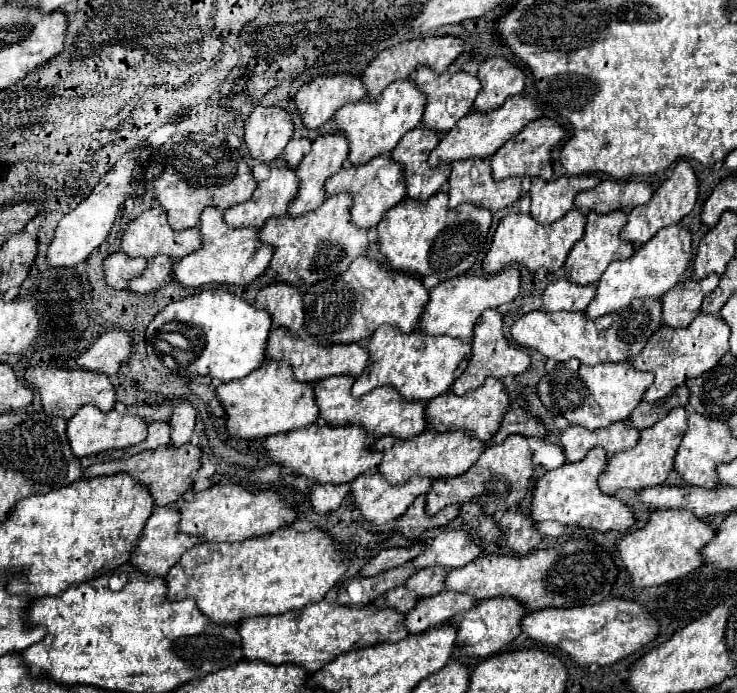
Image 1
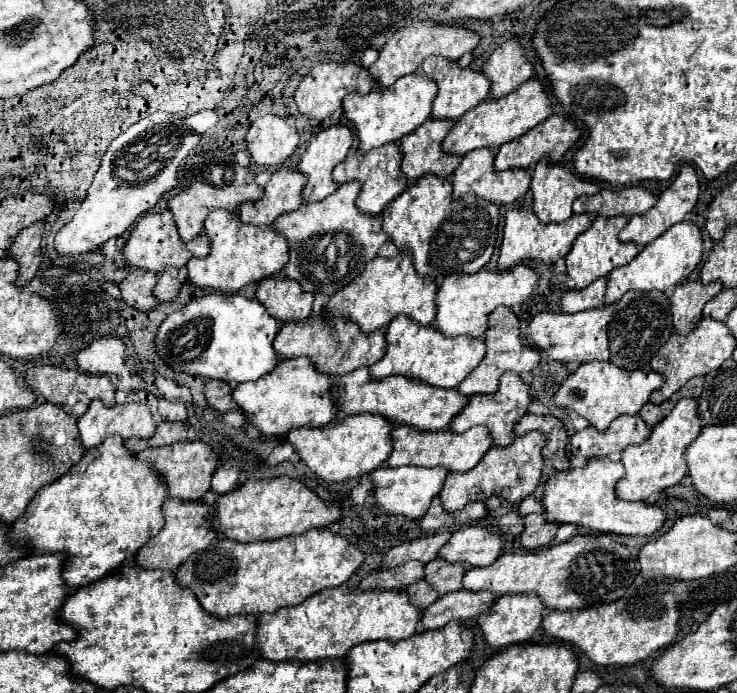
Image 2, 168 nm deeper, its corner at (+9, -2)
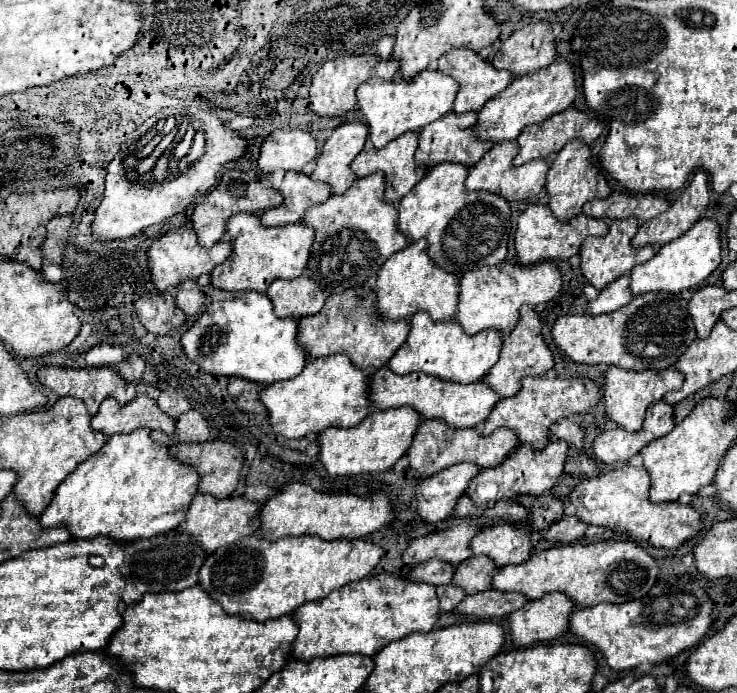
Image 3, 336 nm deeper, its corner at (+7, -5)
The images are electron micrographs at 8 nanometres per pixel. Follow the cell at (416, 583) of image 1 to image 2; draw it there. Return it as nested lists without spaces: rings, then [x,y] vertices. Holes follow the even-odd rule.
[[[434,559],[426,563],[424,569],[426,569],[424,581],[432,585],[438,595],[446,595],[446,593],[462,589],[462,575],[466,571],[464,565],[460,563],[452,565],[452,563],[446,563],[444,559]]]

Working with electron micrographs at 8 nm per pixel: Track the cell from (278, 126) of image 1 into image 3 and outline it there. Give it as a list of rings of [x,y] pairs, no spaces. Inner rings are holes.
[[[274,130],[260,148],[258,166],[264,174],[278,168],[304,172],[304,166],[318,156],[318,142],[304,130]]]

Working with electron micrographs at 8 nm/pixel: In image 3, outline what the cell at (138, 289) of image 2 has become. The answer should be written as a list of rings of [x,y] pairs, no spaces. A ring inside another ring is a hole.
[[[162,292],[162,294],[150,294],[142,300],[138,300],[134,304],[136,314],[140,318],[140,322],[144,324],[144,328],[150,334],[156,336],[166,336],[172,330],[184,326],[186,322],[186,314],[178,310],[176,300],[170,292]]]

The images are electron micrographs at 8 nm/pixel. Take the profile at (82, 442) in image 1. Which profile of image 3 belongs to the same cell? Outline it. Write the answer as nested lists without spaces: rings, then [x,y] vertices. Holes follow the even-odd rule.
[[[140,394],[132,402],[120,406],[116,398],[106,398],[100,404],[98,414],[92,418],[92,428],[98,432],[104,432],[106,436],[120,434],[120,432],[132,432],[136,428],[150,428],[150,430],[162,430],[166,434],[174,432],[176,420],[164,414],[156,400]]]

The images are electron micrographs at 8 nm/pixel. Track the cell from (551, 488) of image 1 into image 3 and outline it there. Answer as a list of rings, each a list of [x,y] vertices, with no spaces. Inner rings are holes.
[[[624,466],[624,470],[604,472],[596,478],[582,480],[570,494],[570,502],[576,506],[576,516],[586,524],[606,526],[614,532],[626,532],[636,540],[650,542],[658,548],[676,550],[680,544],[696,538],[702,532],[702,514],[692,506],[678,502],[654,504],[650,500],[650,476],[646,468]]]

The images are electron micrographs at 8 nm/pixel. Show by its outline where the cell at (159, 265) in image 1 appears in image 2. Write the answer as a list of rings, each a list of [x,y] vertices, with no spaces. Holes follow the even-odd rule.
[[[164,269],[162,273],[158,273],[158,281],[152,289],[152,295],[156,297],[156,301],[172,301],[178,295],[180,289],[180,281],[178,281],[178,269]]]

